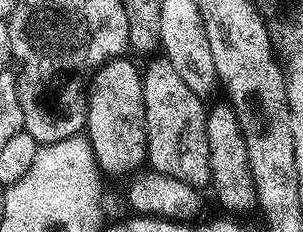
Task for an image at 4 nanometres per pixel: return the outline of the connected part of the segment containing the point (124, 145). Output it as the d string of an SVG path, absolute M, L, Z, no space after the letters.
M127 57L108 59L91 76L87 84L85 137L91 142L96 164L102 172L135 173L147 163L143 77L140 68L135 68Z

